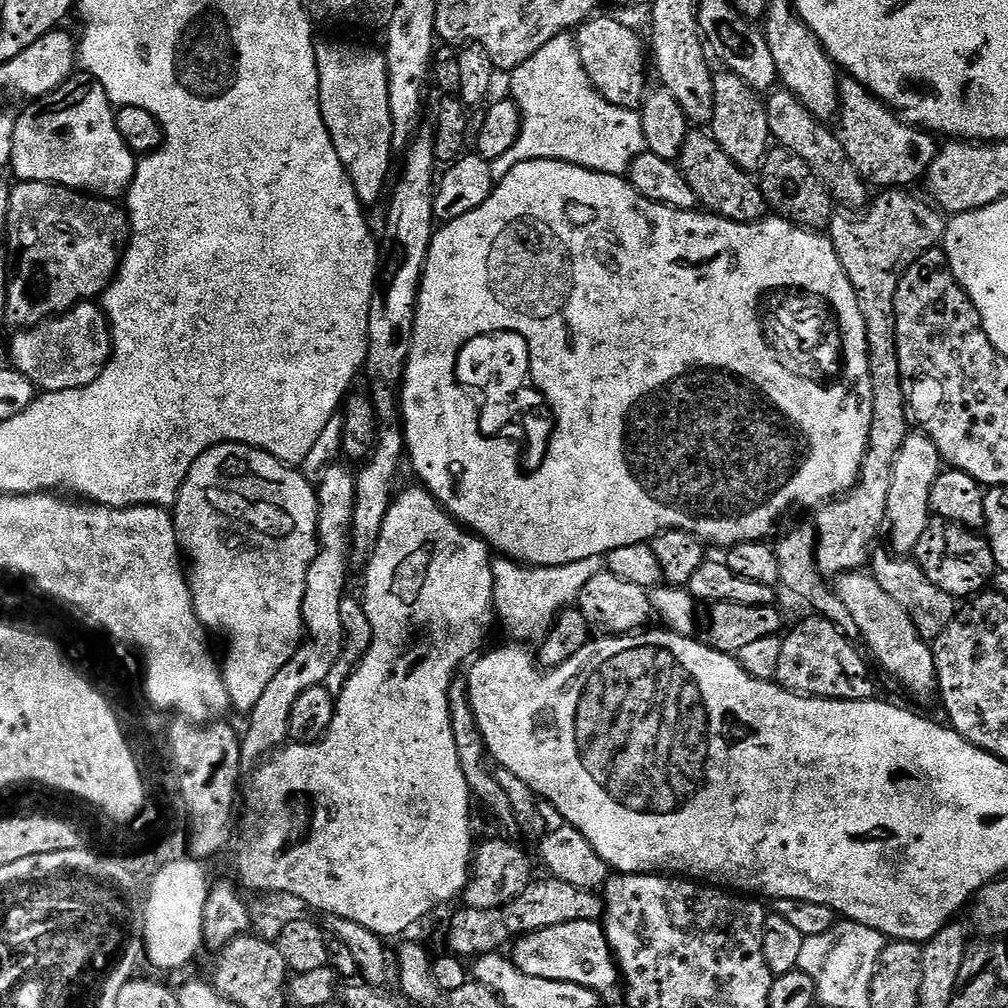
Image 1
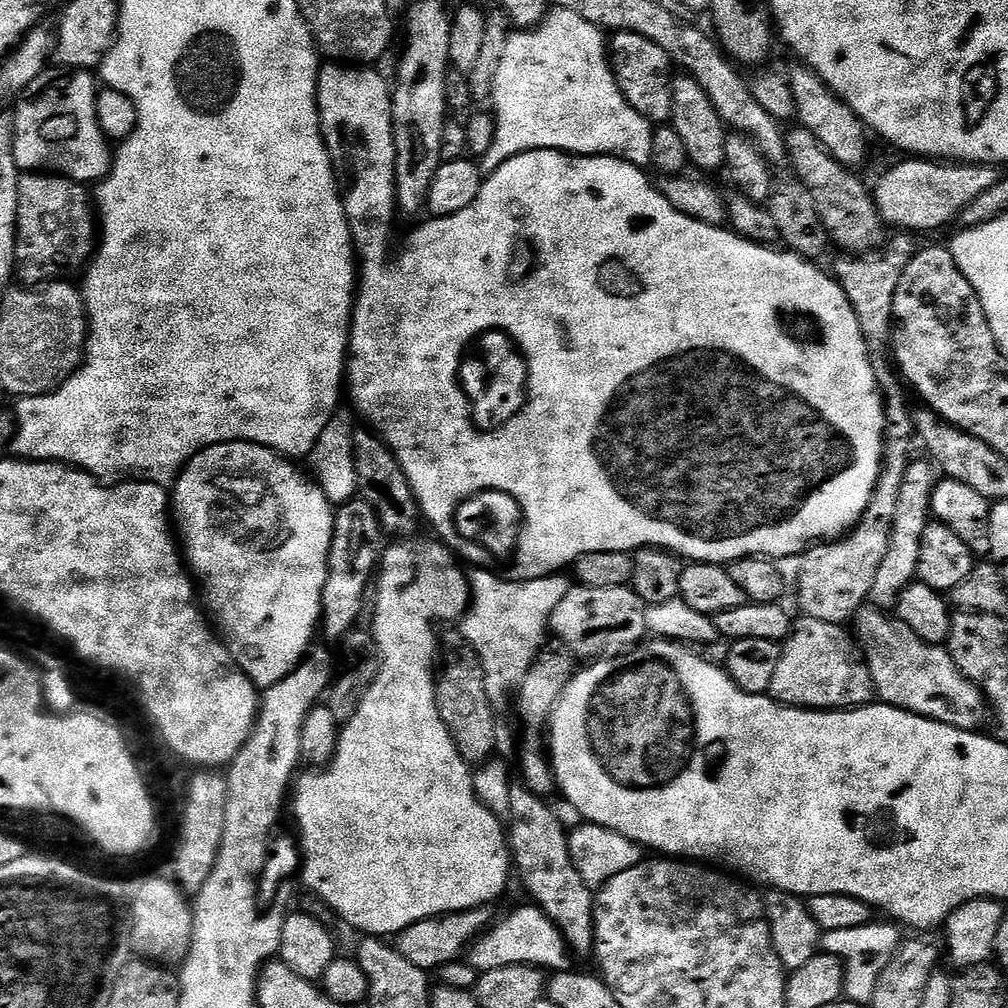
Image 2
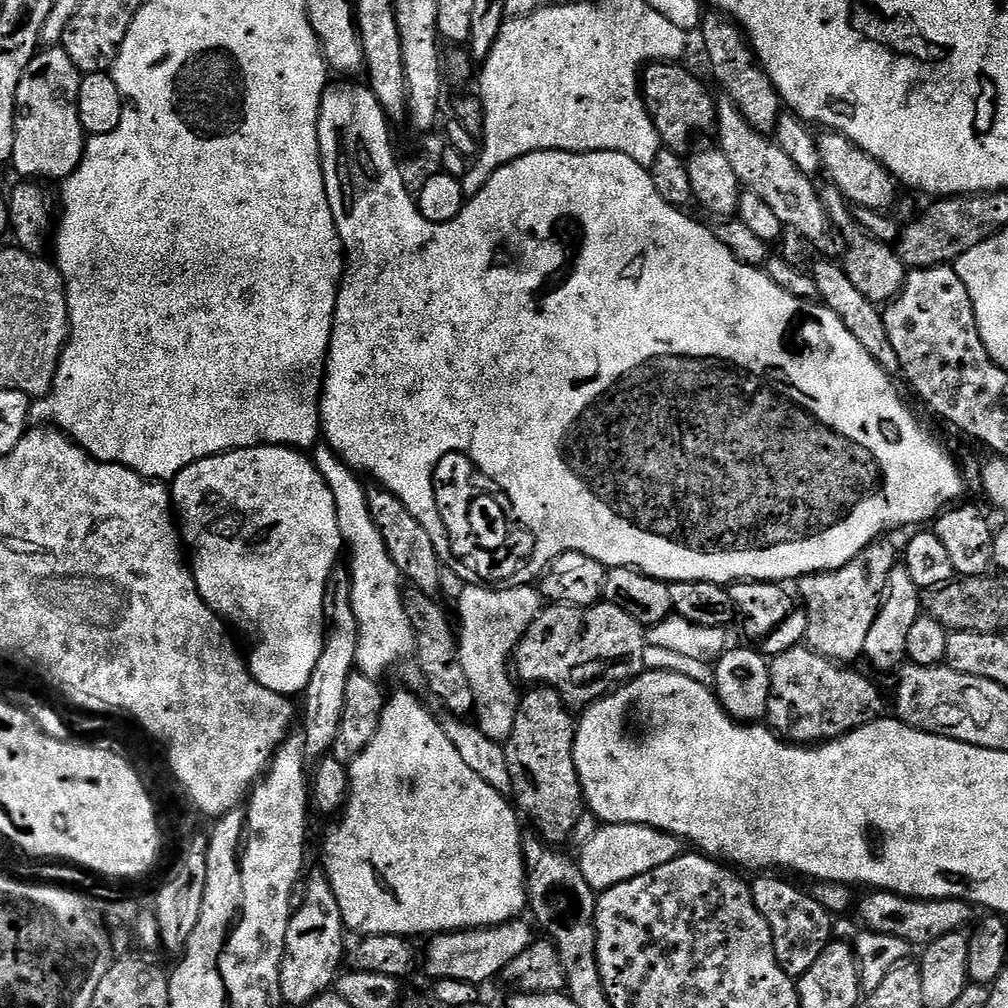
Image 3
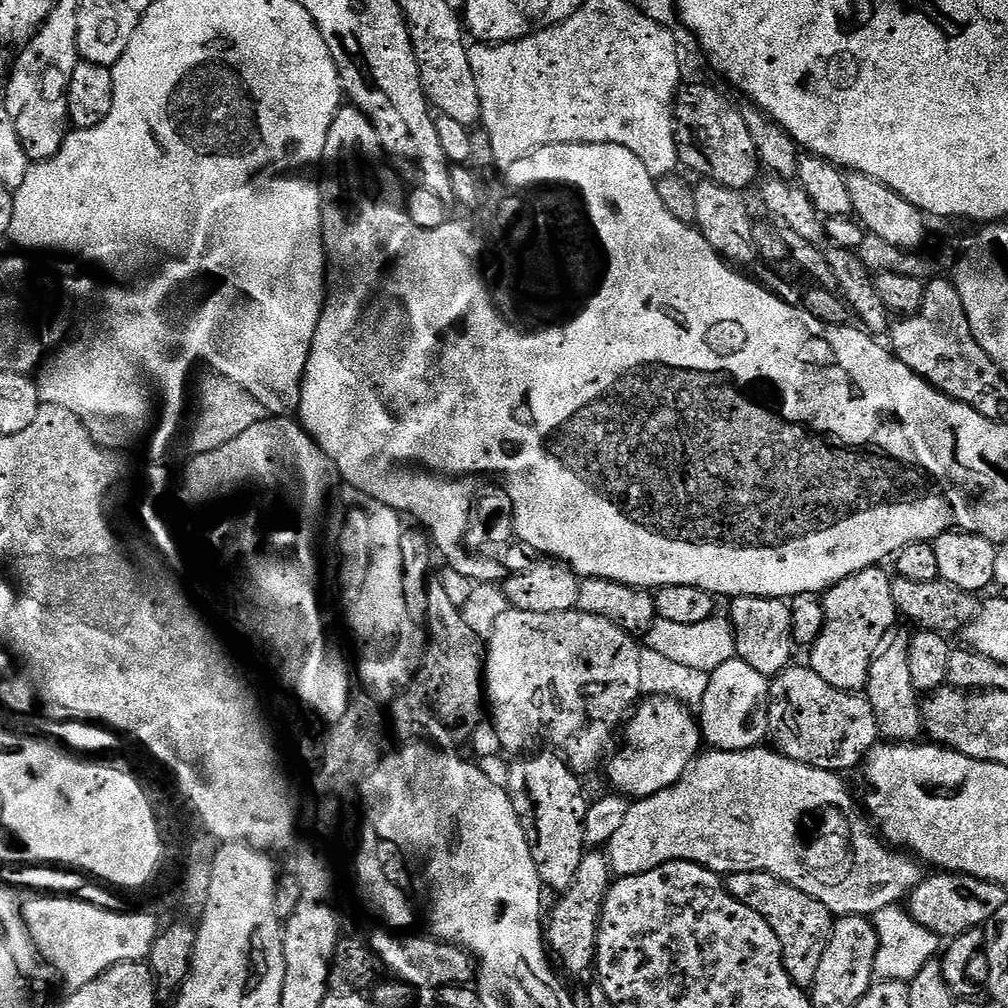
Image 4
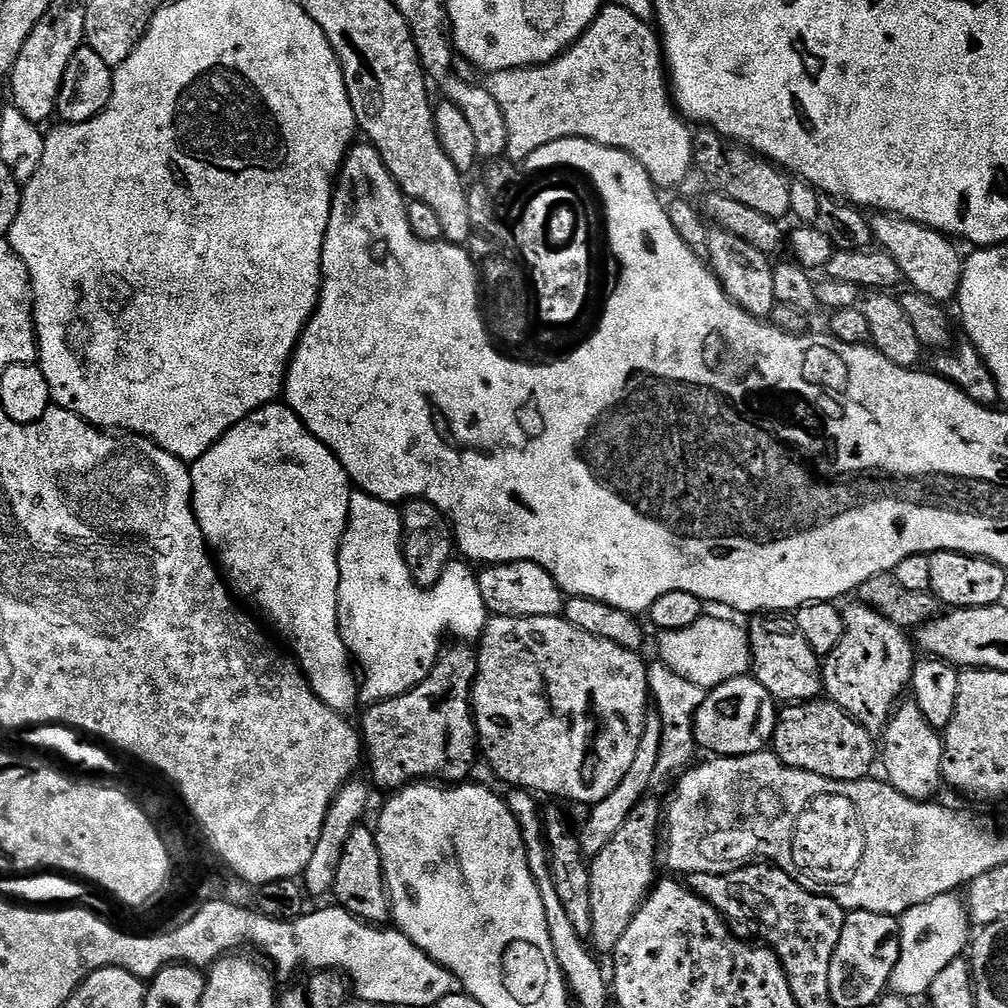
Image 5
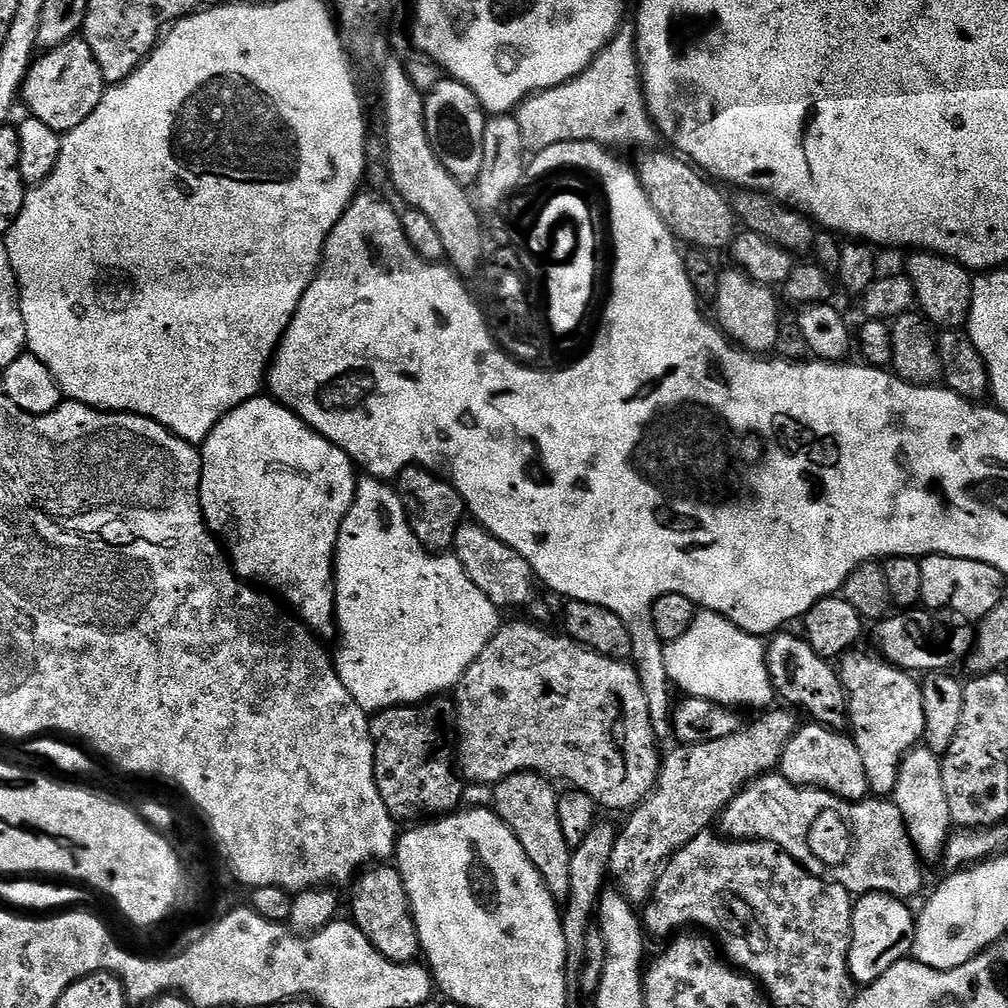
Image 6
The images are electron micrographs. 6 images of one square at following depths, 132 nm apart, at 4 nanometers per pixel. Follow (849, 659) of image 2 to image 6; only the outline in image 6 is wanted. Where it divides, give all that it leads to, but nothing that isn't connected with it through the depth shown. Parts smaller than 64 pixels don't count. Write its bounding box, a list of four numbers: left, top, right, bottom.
[778,722,869,800]

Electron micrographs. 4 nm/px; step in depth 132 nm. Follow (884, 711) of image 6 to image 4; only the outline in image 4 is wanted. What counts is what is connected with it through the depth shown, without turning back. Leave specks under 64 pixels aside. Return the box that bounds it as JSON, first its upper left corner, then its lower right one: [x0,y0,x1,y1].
[810,566,898,694]

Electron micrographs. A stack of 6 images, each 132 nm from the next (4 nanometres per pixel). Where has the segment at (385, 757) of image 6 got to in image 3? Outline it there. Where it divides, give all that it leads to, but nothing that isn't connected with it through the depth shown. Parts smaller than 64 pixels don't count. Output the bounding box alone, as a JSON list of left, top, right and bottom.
[366,486,442,598]

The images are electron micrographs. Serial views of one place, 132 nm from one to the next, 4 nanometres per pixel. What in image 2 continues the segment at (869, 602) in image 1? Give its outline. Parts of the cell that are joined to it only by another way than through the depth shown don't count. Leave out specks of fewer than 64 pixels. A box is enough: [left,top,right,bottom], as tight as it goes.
[854,606,990,731]

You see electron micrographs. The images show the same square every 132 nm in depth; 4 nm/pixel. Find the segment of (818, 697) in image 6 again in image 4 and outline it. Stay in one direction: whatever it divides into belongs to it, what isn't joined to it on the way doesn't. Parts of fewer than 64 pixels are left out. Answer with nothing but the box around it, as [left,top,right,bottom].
[730,596,792,678]

